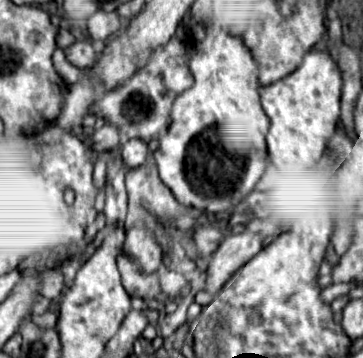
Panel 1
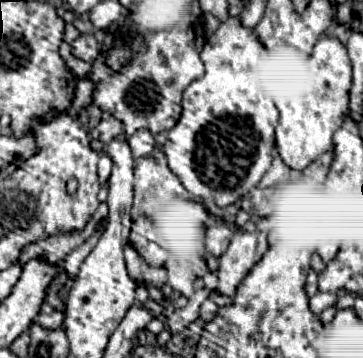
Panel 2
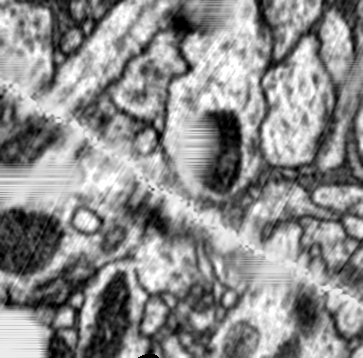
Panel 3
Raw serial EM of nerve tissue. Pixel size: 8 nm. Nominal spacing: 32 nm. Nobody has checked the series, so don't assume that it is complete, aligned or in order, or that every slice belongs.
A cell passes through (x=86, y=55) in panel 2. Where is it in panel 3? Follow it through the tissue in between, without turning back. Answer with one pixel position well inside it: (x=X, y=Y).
(x=74, y=38)

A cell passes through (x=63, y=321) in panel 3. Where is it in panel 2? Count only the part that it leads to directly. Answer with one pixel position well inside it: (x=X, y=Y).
(x=55, y=321)

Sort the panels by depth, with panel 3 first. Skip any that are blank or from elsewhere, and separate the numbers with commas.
3, 1, 2

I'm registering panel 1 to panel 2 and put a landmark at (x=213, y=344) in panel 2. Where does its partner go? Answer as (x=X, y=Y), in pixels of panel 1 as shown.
(x=211, y=326)

